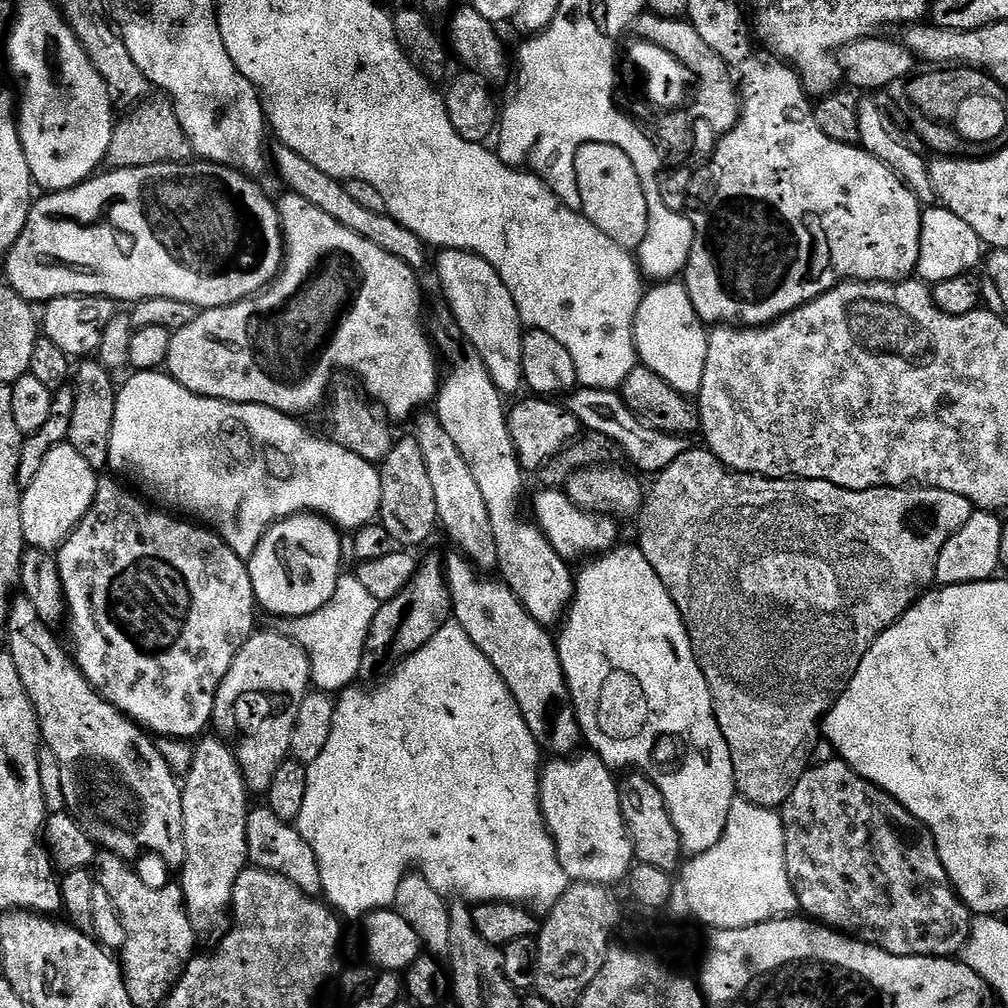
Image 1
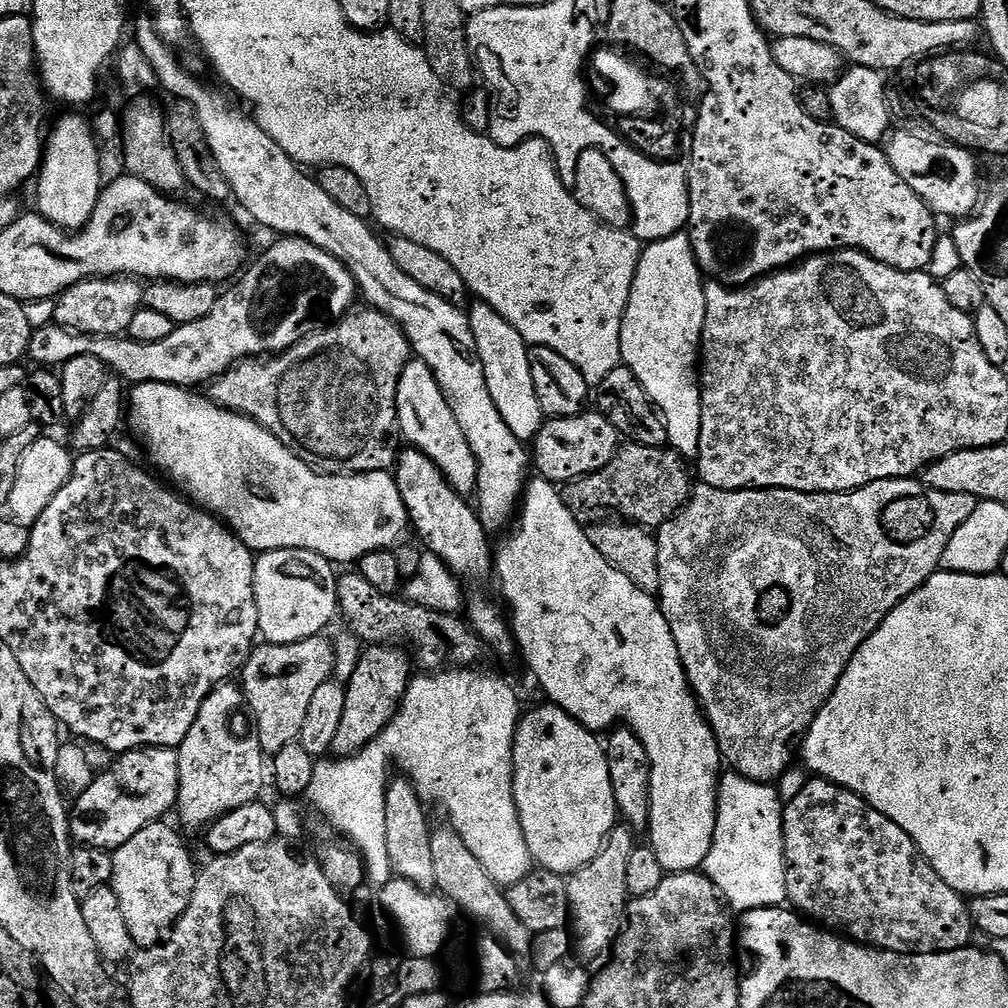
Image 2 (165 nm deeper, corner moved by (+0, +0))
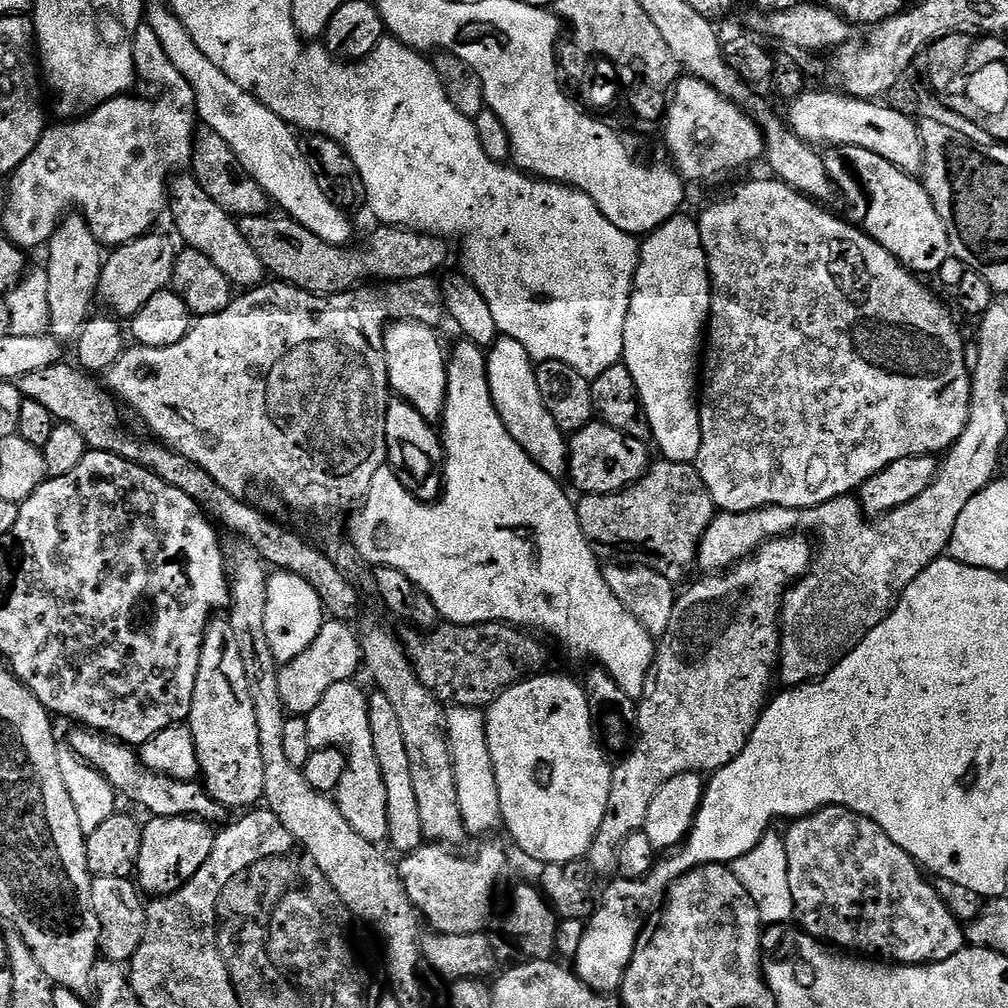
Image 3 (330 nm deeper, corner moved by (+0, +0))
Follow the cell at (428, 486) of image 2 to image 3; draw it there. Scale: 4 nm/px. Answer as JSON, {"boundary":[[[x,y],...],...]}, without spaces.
{"boundary":[[[393,399],[386,414],[386,446],[388,447],[387,467],[420,500],[435,502],[442,491],[442,465],[446,457],[441,437],[433,425],[418,410],[414,410],[404,400]]]}

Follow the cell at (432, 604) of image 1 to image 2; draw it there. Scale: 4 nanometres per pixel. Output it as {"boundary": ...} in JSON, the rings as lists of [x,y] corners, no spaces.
{"boundary":[[[395,643],[374,644],[361,651],[354,674],[346,683],[346,707],[342,709],[342,723],[338,725],[338,734],[334,734],[331,746],[331,751],[337,757],[353,756],[355,752],[361,752],[367,744],[374,742],[374,738],[378,738],[378,734],[382,734],[382,730],[386,730],[404,701],[414,676],[412,668],[413,657]]]}

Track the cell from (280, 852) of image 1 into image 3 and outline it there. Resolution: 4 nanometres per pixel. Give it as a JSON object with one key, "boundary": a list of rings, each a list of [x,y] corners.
{"boundary":[[[76,726],[73,729],[73,732],[66,737],[66,743],[78,759],[100,772],[123,799],[125,796],[126,799],[141,804],[149,812],[147,814],[149,817],[186,816],[211,822],[213,825],[220,823],[223,825],[229,819],[229,809],[213,800],[204,789],[203,783],[196,780],[175,780],[172,776],[163,776],[160,772],[150,772],[147,766],[140,761],[135,747],[124,744],[112,736],[107,736],[104,732],[94,732],[91,728]]]}

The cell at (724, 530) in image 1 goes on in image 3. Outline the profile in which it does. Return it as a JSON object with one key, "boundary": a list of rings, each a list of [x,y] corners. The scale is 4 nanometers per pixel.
{"boundary":[[[953,444],[948,449],[942,460],[942,467],[939,469],[936,481],[926,490],[926,494],[918,494],[918,498],[906,501],[902,506],[898,506],[893,512],[885,512],[879,517],[880,528],[876,524],[871,524],[869,517],[866,515],[861,501],[855,495],[839,496],[825,504],[819,504],[813,508],[759,508],[753,512],[720,512],[713,516],[710,526],[704,531],[704,537],[699,542],[696,549],[696,560],[698,564],[704,567],[703,571],[708,574],[715,574],[721,570],[727,570],[739,560],[747,560],[760,545],[768,540],[775,540],[777,536],[787,536],[789,534],[811,534],[815,543],[818,545],[818,551],[815,553],[812,567],[810,571],[801,576],[799,580],[793,583],[792,587],[787,589],[784,594],[784,602],[780,605],[780,655],[778,657],[778,680],[784,683],[784,686],[795,686],[798,684],[811,684],[813,680],[832,671],[849,652],[852,651],[854,645],[863,640],[868,633],[872,632],[892,613],[896,607],[903,592],[910,586],[910,582],[914,582],[914,578],[918,578],[918,574],[933,564],[935,560],[941,559],[945,555],[948,540],[954,534],[954,522],[958,522],[958,514],[962,514],[962,510],[966,510],[966,502],[970,502],[970,498],[974,498],[982,491],[987,484],[997,479],[998,474],[992,471],[995,468],[997,472],[1002,468],[1002,456],[996,452],[996,448],[1005,451],[1006,446],[1003,444]]]}

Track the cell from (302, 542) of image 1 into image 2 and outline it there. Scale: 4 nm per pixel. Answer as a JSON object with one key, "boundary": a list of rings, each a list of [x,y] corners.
{"boundary":[[[293,548],[259,553],[254,570],[259,635],[269,644],[293,644],[321,635],[323,628],[338,616],[337,579],[337,569],[322,554]]]}

